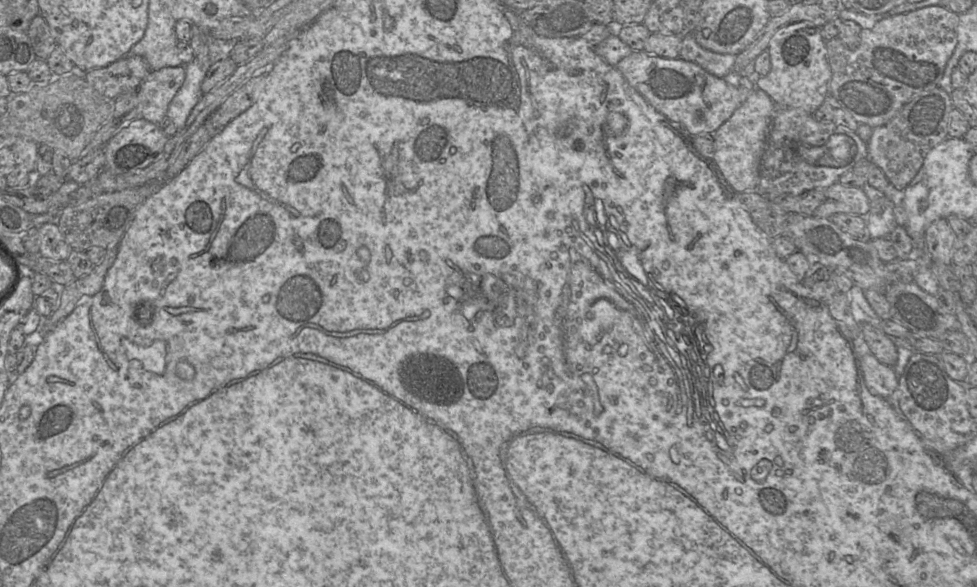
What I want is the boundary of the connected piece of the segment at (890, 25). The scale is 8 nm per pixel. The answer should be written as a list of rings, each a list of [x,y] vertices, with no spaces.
[[[929,6],[878,21],[873,28],[862,29],[855,49],[847,48],[839,38],[826,41],[831,69],[828,100],[834,108],[849,113],[859,124],[872,128],[888,123],[911,99],[923,90],[940,87],[945,68],[957,46],[959,14],[942,6]]]

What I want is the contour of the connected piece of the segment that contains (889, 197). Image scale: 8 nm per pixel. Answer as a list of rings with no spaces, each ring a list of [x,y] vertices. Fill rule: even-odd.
[[[888,184],[884,194],[886,197],[870,201],[870,210],[865,216],[869,241],[886,238],[897,226],[894,207],[901,205],[903,191],[899,191],[893,185]]]

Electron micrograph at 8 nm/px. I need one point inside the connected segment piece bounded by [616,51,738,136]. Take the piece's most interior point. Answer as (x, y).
(687, 95)

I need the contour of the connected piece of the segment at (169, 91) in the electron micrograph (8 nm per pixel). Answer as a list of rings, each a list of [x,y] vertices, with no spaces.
[[[184,66],[150,71],[137,89],[139,118],[160,124],[165,119],[169,104],[184,80]]]

